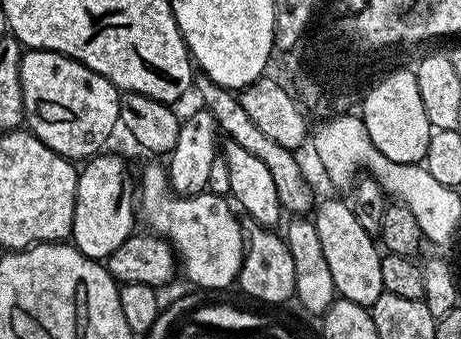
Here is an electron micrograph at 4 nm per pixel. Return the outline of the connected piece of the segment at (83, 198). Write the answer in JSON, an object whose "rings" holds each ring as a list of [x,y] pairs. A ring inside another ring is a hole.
{"rings":[[[100,152],[90,158],[78,170],[79,182],[70,236],[75,248],[80,249],[85,256],[96,259],[106,259],[110,253],[117,251],[117,247],[121,247],[121,243],[125,243],[125,239],[136,228],[137,193],[133,181],[131,185],[131,173],[121,158],[107,152]]]}

